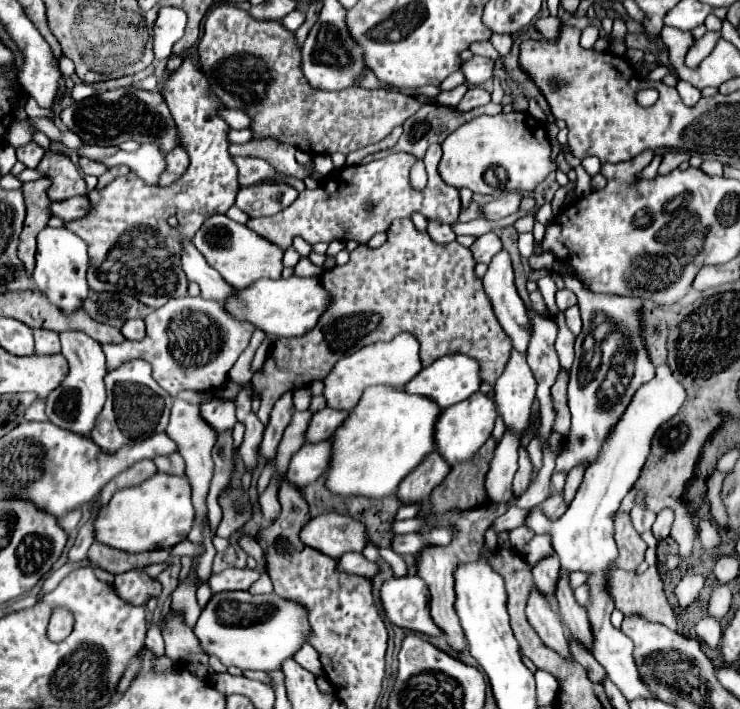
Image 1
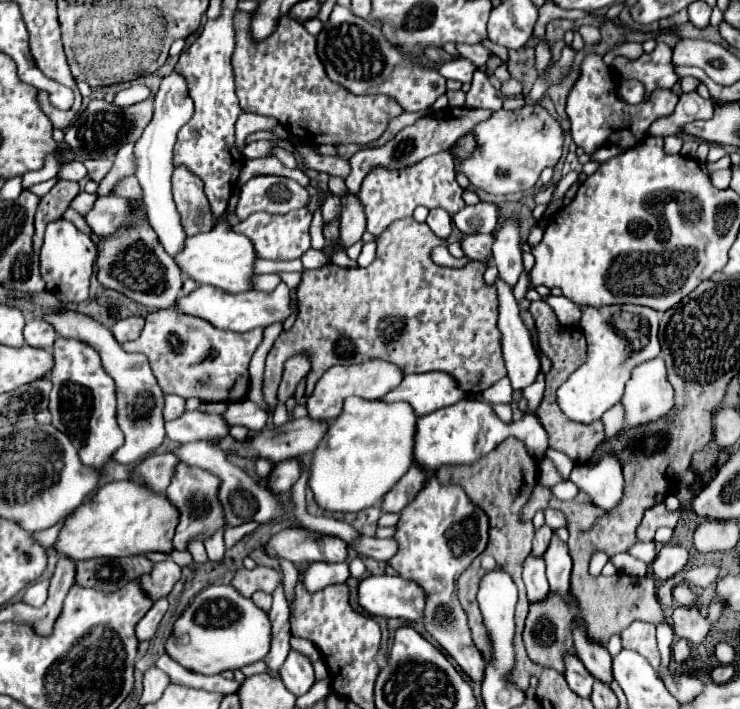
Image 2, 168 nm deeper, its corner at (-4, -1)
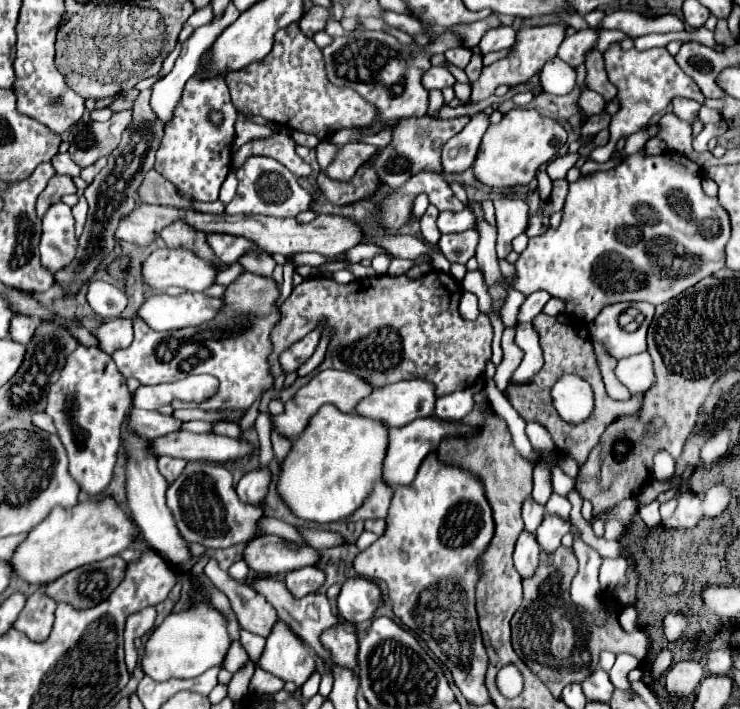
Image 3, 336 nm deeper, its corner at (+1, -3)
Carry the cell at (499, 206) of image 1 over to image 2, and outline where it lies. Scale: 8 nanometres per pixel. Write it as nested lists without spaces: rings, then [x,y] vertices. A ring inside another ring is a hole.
[[[479,202],[475,206],[465,206],[453,216],[453,224],[463,234],[493,232],[501,220],[501,210],[493,202]]]

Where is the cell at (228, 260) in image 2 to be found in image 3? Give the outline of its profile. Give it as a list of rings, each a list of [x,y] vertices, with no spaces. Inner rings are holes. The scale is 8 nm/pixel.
[[[184,248],[154,250],[142,262],[142,282],[150,292],[180,286],[188,292],[204,292],[214,284],[216,268]]]

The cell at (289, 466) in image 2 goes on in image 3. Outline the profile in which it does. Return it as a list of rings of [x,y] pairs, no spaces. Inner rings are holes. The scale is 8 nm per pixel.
[[[262,468],[262,470],[248,472],[236,484],[236,494],[244,504],[260,504],[268,494],[270,482],[272,482],[270,470]]]

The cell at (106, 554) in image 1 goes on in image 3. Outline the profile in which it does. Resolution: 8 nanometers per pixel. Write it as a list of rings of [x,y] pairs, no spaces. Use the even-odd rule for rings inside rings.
[[[110,556],[106,560],[86,564],[72,572],[66,572],[44,590],[48,598],[56,604],[66,602],[74,608],[86,610],[102,600],[106,600],[112,590],[124,580],[126,562],[120,556]]]

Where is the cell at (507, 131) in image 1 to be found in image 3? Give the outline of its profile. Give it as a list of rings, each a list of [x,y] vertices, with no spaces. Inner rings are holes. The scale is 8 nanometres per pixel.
[[[532,108],[510,110],[500,124],[488,126],[478,156],[474,162],[474,174],[490,188],[510,188],[530,184],[536,178],[540,166],[554,158],[560,146],[566,142],[566,130],[552,118],[538,114]]]

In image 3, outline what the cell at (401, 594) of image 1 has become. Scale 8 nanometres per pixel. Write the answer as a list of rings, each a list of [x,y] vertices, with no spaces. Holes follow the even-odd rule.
[[[362,576],[346,580],[336,600],[338,616],[352,624],[362,624],[370,620],[380,604],[382,604],[380,588]]]

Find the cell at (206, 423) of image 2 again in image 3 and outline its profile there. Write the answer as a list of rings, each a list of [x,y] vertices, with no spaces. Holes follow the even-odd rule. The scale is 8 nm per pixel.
[[[134,408],[128,418],[128,428],[136,436],[144,436],[148,440],[154,440],[158,436],[164,436],[168,432],[180,430],[180,420],[172,416],[164,416],[156,410],[138,410]]]

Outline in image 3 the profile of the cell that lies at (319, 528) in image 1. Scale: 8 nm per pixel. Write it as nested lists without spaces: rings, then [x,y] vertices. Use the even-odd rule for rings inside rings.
[[[262,534],[258,538],[252,538],[246,544],[242,556],[244,562],[256,574],[264,576],[274,576],[304,566],[314,566],[318,562],[318,552],[314,548],[296,546],[272,534]]]

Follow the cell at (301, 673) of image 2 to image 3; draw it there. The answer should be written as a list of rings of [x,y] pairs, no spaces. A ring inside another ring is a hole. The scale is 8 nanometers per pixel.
[[[282,620],[274,624],[266,640],[260,666],[284,682],[294,682],[298,688],[316,672],[316,660],[310,648]]]

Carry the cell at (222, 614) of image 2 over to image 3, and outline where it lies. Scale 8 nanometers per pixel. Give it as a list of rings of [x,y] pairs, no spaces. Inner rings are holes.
[[[212,606],[186,608],[180,614],[170,614],[160,626],[156,626],[144,644],[144,656],[140,668],[146,676],[158,682],[170,678],[196,678],[212,666],[222,666],[222,660],[230,648],[230,636],[226,632],[226,618]]]

